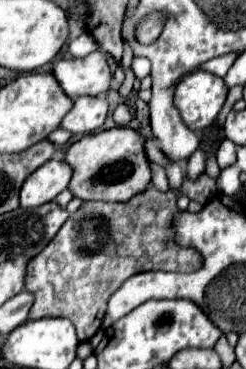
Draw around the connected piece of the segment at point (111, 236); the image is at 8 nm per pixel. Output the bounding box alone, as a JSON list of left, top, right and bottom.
[25,185,203,341]

